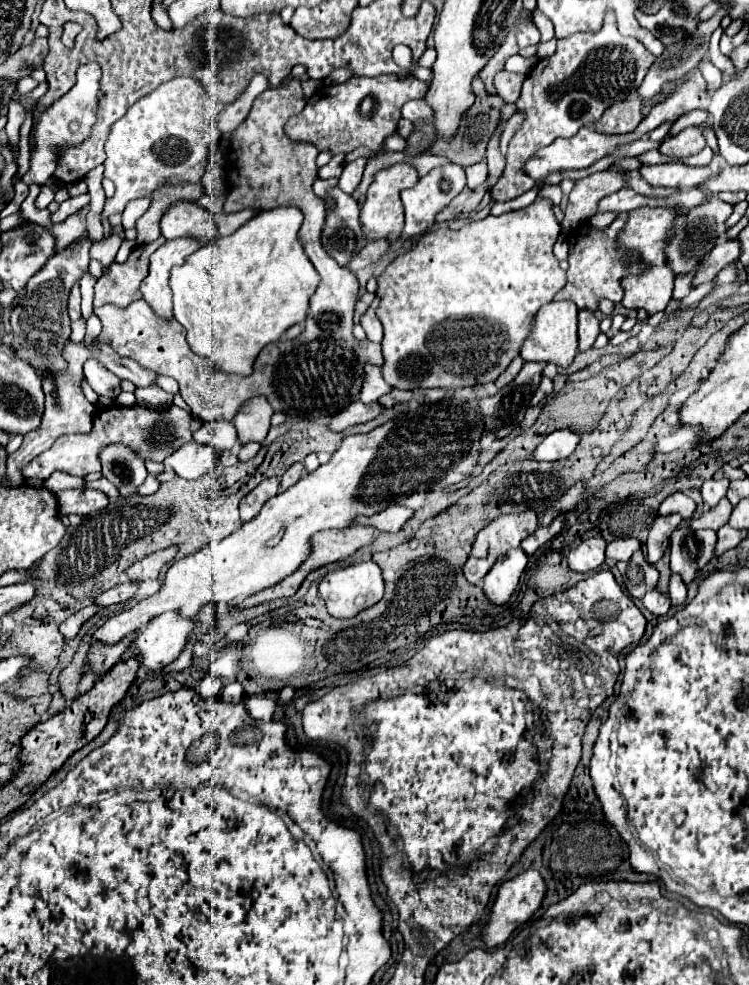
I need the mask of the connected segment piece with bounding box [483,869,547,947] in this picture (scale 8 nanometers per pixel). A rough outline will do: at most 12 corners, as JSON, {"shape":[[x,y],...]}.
{"shape":[[537,869],[499,887],[483,931],[487,947],[505,943],[541,907]]}

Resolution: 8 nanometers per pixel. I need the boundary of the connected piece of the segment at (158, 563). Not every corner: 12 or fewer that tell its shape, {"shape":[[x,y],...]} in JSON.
{"shape":[[167,547],[133,563],[127,575],[135,581],[155,579],[177,553]]}

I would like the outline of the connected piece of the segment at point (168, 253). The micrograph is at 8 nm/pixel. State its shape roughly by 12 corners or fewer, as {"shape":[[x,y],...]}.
{"shape":[[199,239],[165,241],[141,285],[143,299],[161,317],[173,315],[169,275]]}

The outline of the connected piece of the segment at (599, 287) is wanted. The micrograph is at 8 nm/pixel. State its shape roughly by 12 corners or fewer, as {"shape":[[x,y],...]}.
{"shape":[[625,213],[607,229],[571,235],[567,285],[555,301],[597,309],[623,299],[627,275],[615,239]]}

